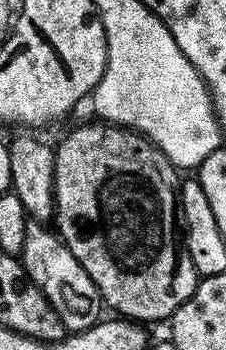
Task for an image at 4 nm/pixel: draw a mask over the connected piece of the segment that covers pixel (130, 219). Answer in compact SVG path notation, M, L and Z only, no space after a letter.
M92 120L86 126L77 126L61 143L56 143L53 163L53 199L55 200L55 225L56 233L65 241L67 248L71 248L71 256L83 264L83 272L95 280L95 288L101 294L101 301L110 311L124 316L130 320L136 320L141 324L157 322L160 318L168 319L180 306L185 303L195 292L199 275L195 264L191 264L191 256L186 252L184 245L179 241L179 174L178 167L174 166L170 158L165 155L144 134L138 134L127 126L114 126L113 123L104 120Z

